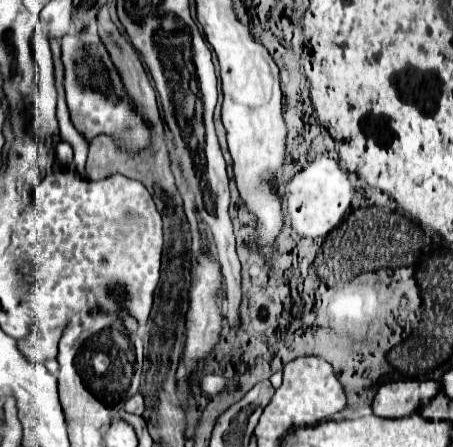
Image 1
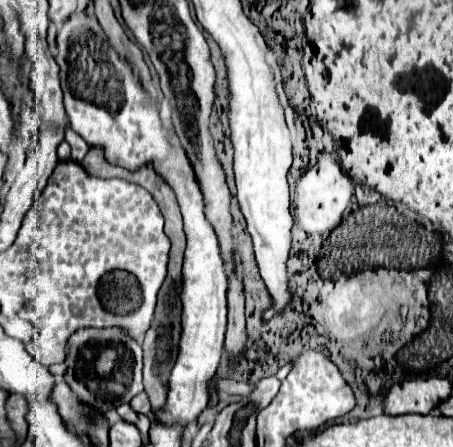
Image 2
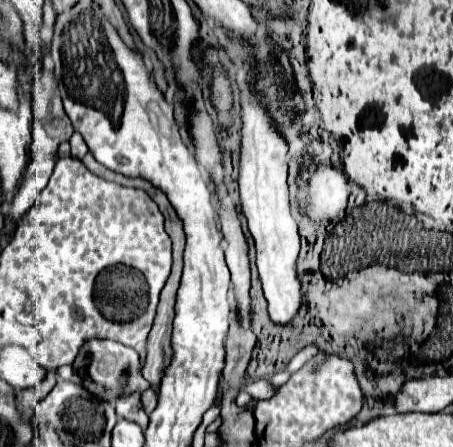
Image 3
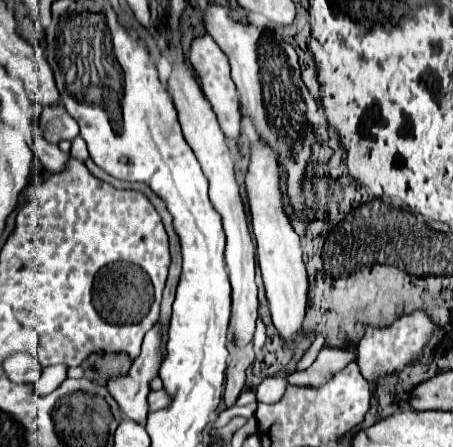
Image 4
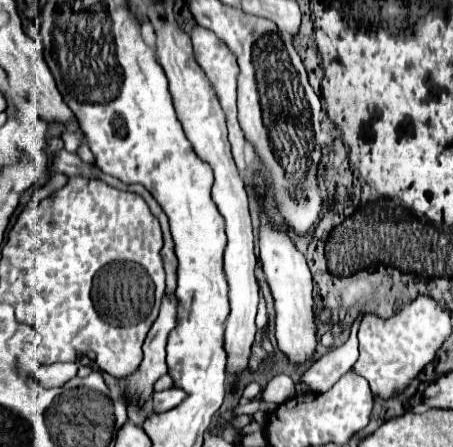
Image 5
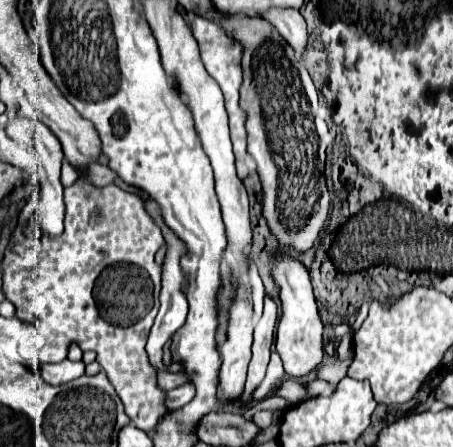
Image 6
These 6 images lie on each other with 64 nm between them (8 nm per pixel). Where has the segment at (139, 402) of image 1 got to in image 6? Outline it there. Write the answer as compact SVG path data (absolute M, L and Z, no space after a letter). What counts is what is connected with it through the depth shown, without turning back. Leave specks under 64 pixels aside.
M184 384L184 386L178 386L170 392L166 392L166 404L168 404L168 410L176 410L176 408L182 408L184 404L188 404L192 398L194 398L194 386L192 384Z

